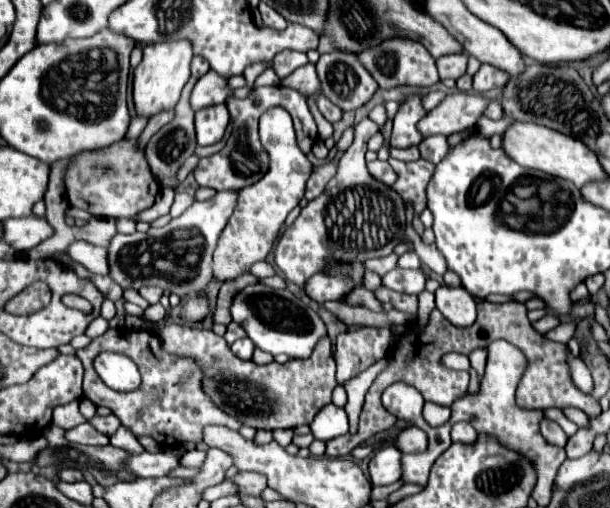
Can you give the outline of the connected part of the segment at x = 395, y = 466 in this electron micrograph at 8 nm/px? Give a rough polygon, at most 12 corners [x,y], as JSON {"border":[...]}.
{"border":[[395,446],[377,450],[369,462],[373,486],[401,478],[401,454]]}

